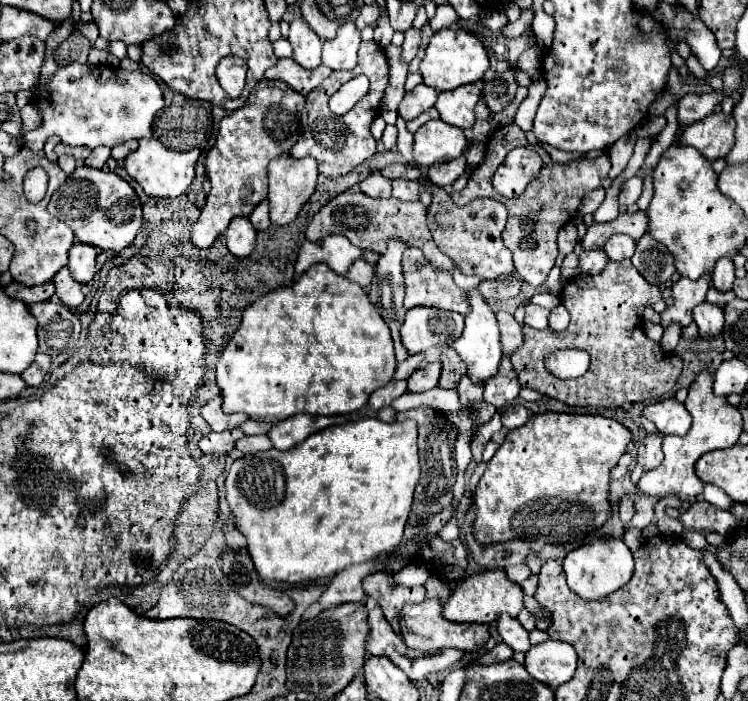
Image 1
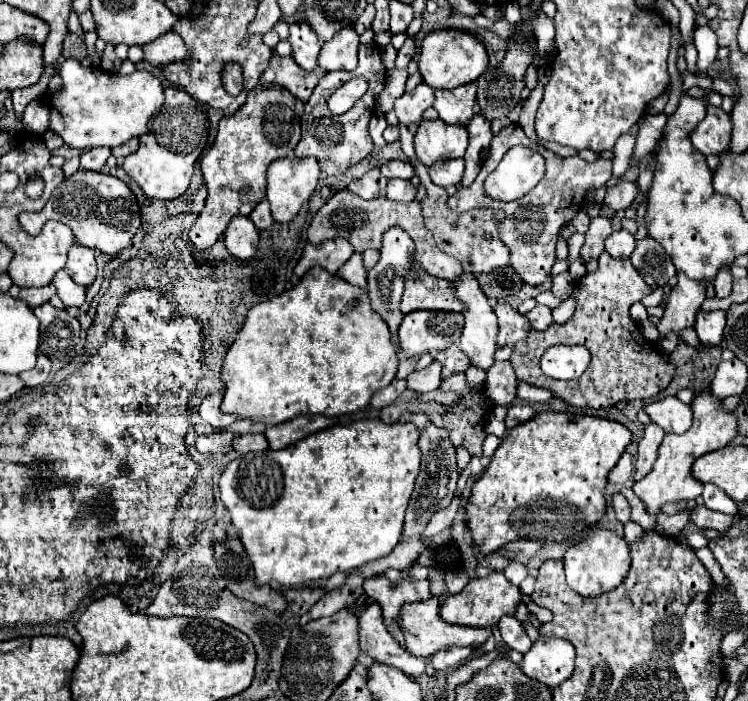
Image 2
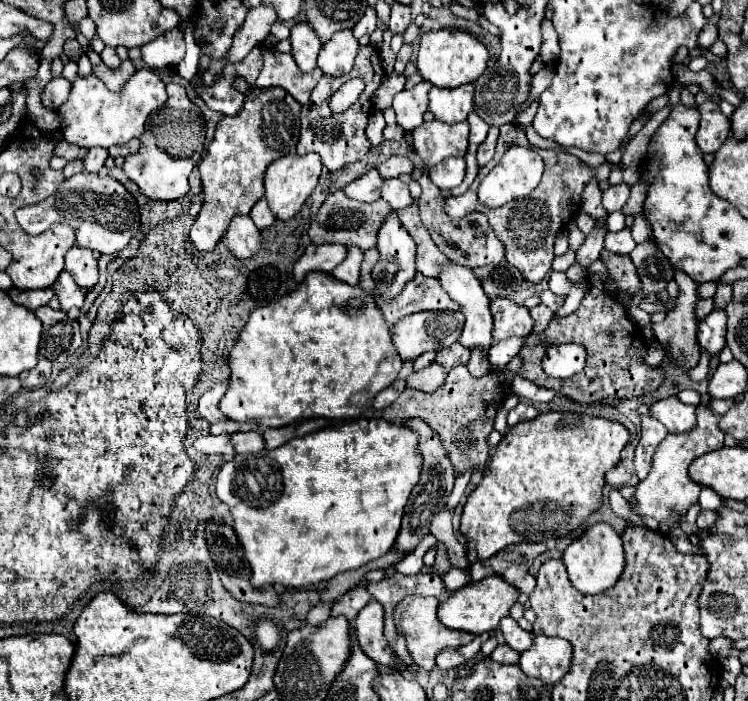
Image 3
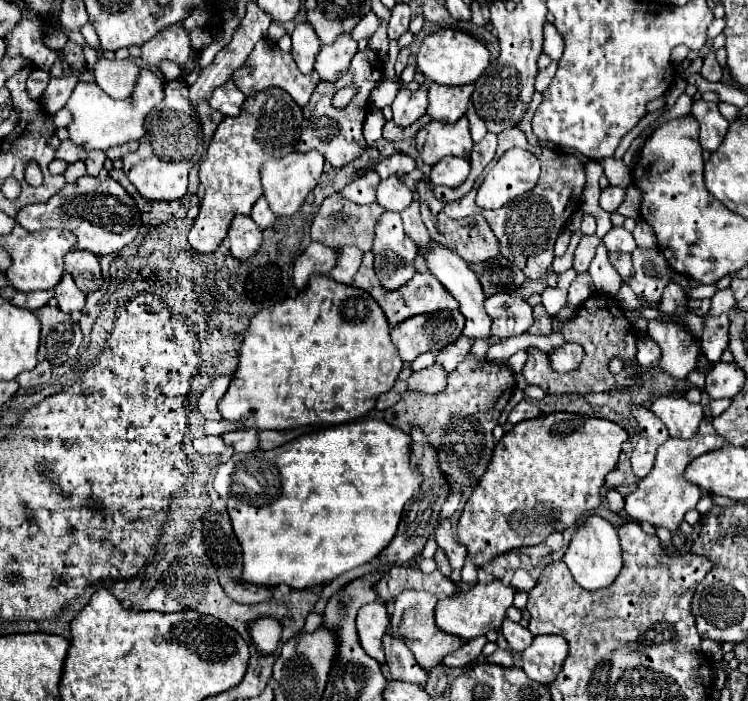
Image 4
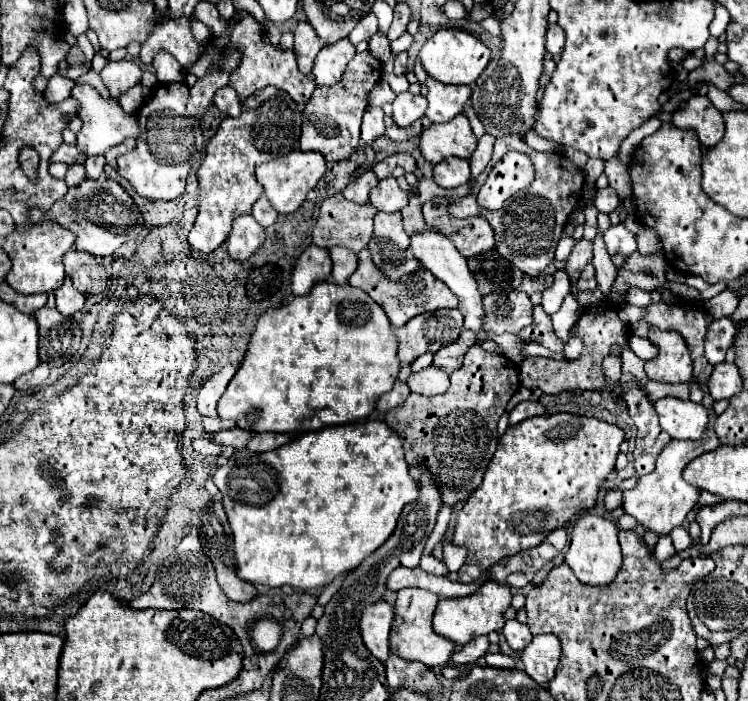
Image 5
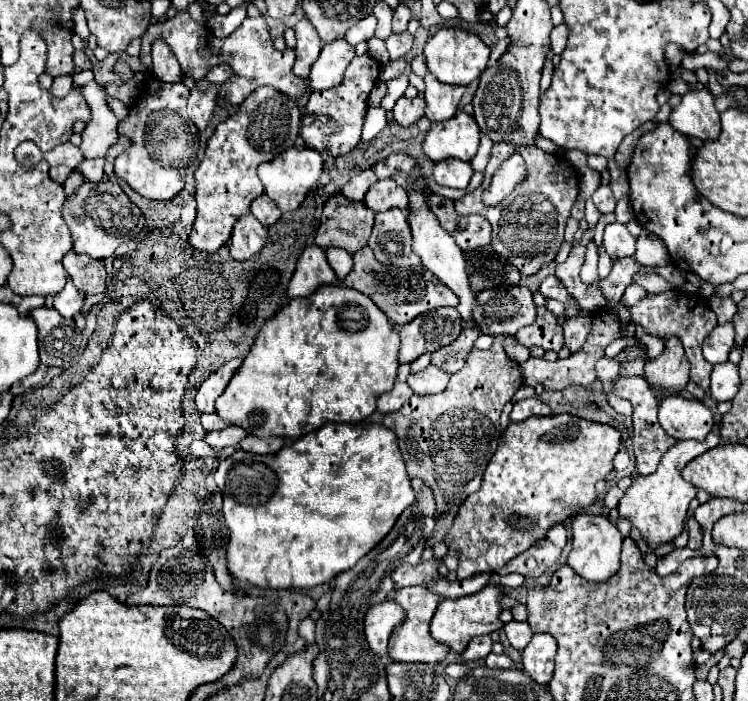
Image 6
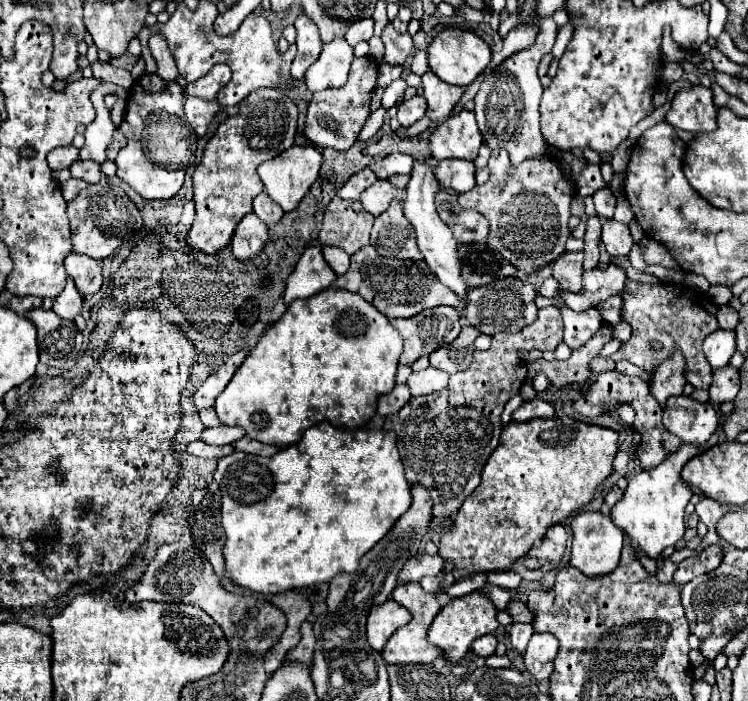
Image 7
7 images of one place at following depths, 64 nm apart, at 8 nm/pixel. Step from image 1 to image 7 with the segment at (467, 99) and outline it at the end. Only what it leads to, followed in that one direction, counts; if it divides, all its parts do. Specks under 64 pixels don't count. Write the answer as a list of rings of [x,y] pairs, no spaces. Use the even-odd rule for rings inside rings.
[[[430,70],[422,76],[422,84],[424,84],[424,98],[428,102],[426,116],[434,122],[442,122],[444,118],[448,118],[464,94],[462,86],[450,86]]]

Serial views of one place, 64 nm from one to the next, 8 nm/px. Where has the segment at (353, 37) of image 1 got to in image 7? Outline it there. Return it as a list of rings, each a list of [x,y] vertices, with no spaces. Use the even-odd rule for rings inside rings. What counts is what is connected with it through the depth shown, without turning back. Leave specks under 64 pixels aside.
[[[336,38],[322,46],[320,58],[306,72],[306,86],[310,92],[338,88],[346,84],[354,52],[344,38]]]

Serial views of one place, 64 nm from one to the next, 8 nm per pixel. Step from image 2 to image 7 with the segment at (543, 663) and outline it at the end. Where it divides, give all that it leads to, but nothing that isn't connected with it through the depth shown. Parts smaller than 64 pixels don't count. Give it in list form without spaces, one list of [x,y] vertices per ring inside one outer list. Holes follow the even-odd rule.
[[[534,634],[526,652],[524,652],[524,664],[526,670],[538,680],[548,680],[554,670],[554,658],[558,652],[558,640],[552,634]]]

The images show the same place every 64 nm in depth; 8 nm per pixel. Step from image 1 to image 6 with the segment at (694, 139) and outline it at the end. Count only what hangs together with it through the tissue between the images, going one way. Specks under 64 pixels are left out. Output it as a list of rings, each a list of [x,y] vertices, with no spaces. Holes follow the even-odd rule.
[[[706,88],[684,94],[680,106],[676,106],[670,114],[670,124],[678,132],[700,138],[702,142],[716,140],[722,130],[714,98]]]

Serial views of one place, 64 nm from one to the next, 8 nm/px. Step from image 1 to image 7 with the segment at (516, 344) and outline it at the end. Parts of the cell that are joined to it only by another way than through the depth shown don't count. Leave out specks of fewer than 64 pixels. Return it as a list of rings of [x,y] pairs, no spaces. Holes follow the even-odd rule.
[[[510,278],[506,282],[492,282],[488,286],[468,290],[468,304],[464,308],[464,316],[482,334],[490,334],[490,336],[494,336],[496,332],[514,334],[536,320],[538,308],[534,304],[534,298],[536,298],[534,286],[528,282],[522,282],[518,278]]]

